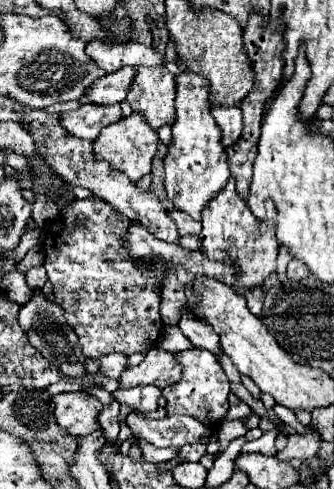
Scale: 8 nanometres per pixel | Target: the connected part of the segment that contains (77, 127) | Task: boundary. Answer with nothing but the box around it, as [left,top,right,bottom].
[61,104,121,140]

